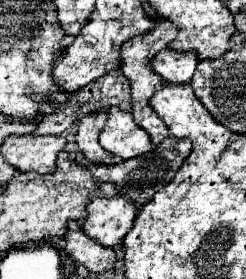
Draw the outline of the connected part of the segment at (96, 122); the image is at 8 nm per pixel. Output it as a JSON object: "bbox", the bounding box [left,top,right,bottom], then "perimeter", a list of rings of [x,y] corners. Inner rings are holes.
{"bbox":[77,109,113,165],"perimeter":[[[101,109],[97,113],[91,113],[83,119],[77,121],[77,145],[79,151],[93,163],[101,163],[101,165],[111,165],[113,157],[99,147],[99,129],[103,127],[103,123],[107,121],[107,111]]]}

